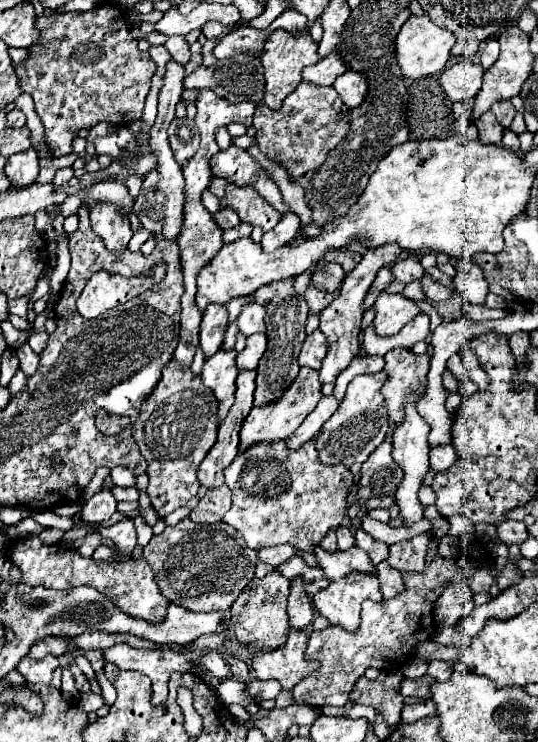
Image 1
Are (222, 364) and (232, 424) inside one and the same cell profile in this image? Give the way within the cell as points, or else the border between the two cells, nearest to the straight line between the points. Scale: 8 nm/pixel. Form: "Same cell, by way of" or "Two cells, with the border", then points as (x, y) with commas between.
Two cells, with the border (219, 423), (223, 422), (232, 404), (235, 402), (236, 380), (239, 371)

